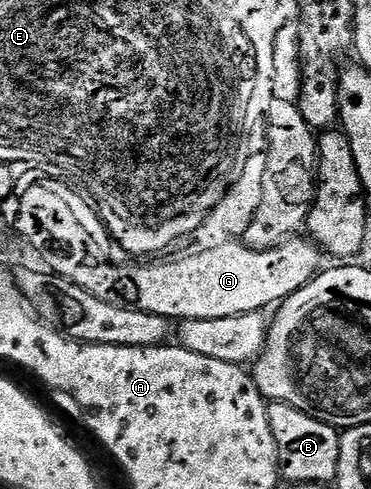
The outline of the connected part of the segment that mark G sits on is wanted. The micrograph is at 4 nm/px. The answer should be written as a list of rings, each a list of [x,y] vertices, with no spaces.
[[[287,239],[273,249],[255,251],[243,243],[231,243],[219,247],[217,252],[203,255],[198,259],[184,261],[180,265],[166,266],[160,269],[102,269],[102,273],[90,273],[86,269],[86,277],[73,277],[69,282],[78,285],[84,291],[96,295],[96,299],[104,299],[104,303],[126,305],[130,309],[148,311],[156,315],[164,315],[179,322],[192,319],[224,319],[241,313],[253,313],[256,307],[266,307],[269,301],[281,302],[289,293],[295,293],[300,286],[313,278],[318,265],[317,248],[312,247],[309,240]]]

